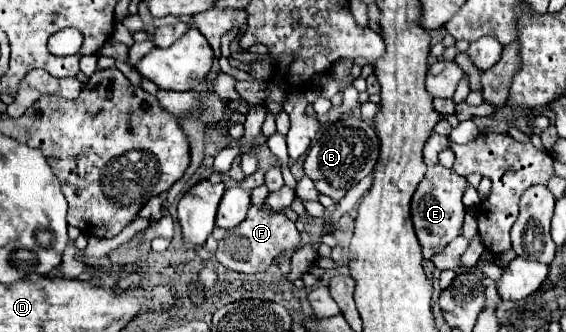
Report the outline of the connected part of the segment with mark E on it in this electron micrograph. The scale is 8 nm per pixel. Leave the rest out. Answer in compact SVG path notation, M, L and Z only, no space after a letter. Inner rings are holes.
M432 133L430 139L424 145L424 163L428 167L424 179L420 181L414 197L412 197L412 221L418 235L418 241L422 245L424 259L430 259L434 253L442 251L452 239L456 239L462 231L462 221L466 215L466 209L462 205L462 195L468 187L466 177L456 175L452 169L446 169L438 161L438 153L448 147L448 137L442 137L438 133Z

